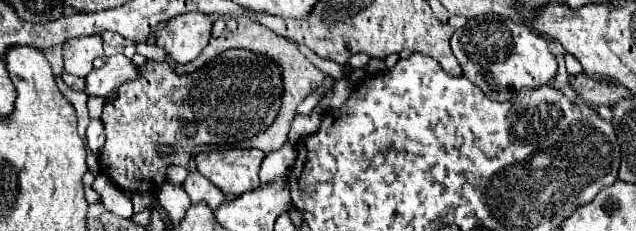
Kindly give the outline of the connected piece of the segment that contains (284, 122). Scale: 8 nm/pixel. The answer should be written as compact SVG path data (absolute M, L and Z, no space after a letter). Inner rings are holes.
M240 18L238 22L240 22L238 30L234 32L226 30L226 52L212 58L204 68L192 74L178 76L168 62L150 60L146 66L140 68L138 80L124 82L116 90L116 98L106 102L102 112L102 122L106 128L106 144L100 154L100 170L116 186L128 192L140 192L140 190L154 192L166 182L166 166L178 164L186 168L192 152L198 148L202 150L258 148L270 154L286 142L298 104L302 104L304 98L310 96L318 88L318 84L324 82L326 74L316 70L308 60L304 60L298 48L290 40L274 34L272 30L252 20ZM162 144L170 144L172 154L160 154L158 148Z

